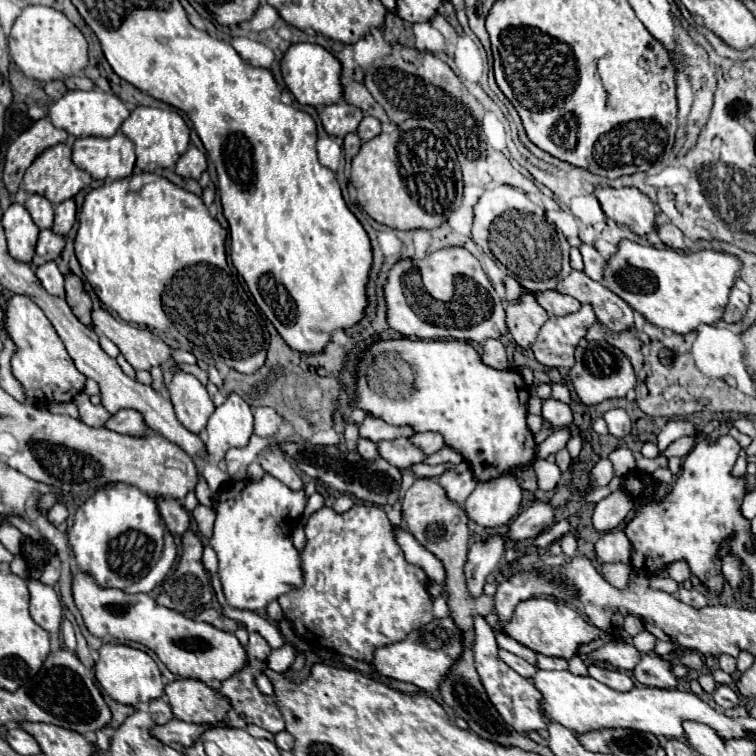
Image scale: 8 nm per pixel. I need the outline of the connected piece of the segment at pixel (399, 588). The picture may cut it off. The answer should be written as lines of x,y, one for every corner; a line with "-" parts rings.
362,504
362,506
352,506
346,514
338,514
334,512
334,508
320,508
318,512
314,512
306,526
304,526
304,532
306,532
306,546
302,548
300,552
300,558
302,558
302,568
304,568
304,586
298,588
298,590
292,590
284,596
278,598
286,618
292,622
292,628
296,630
296,634
300,638
304,638
306,642
312,642
312,646
316,648
326,648
330,652
336,652
336,654
344,654
344,656
350,656
354,660
362,660
362,662
368,662
372,664
374,660
374,652
376,648
382,648
382,646
388,646
388,644
394,644
394,642
400,642
404,640
412,630
418,630
422,626
426,626
428,622
434,620
434,614
432,614
432,596
428,594
428,576
426,572
420,568
420,566
414,566
414,564
408,564
404,560
404,552
402,548
398,546
396,538
394,538
394,528
386,516
386,512
382,508
376,508
376,506
368,506
368,504

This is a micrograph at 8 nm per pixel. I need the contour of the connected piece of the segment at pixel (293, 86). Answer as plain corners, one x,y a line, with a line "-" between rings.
310,42
292,44
280,62
280,70
282,70
288,90
294,94
294,98
302,106
306,106
306,104
308,106
328,106
328,104
340,102
340,98
342,98
340,62
318,44
310,44

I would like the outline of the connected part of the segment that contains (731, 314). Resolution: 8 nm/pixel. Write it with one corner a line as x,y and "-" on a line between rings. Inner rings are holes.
734,286
730,292
730,302
728,302
726,312
724,312
724,322
728,322
728,324
740,322
748,310
748,304
750,304
750,294
742,292
740,288

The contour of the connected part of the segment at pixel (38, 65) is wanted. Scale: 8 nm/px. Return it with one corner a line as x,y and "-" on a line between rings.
33,5
24,8
16,18
10,38
9,54
16,66
34,80
66,80
88,64
88,42
82,32
58,10

